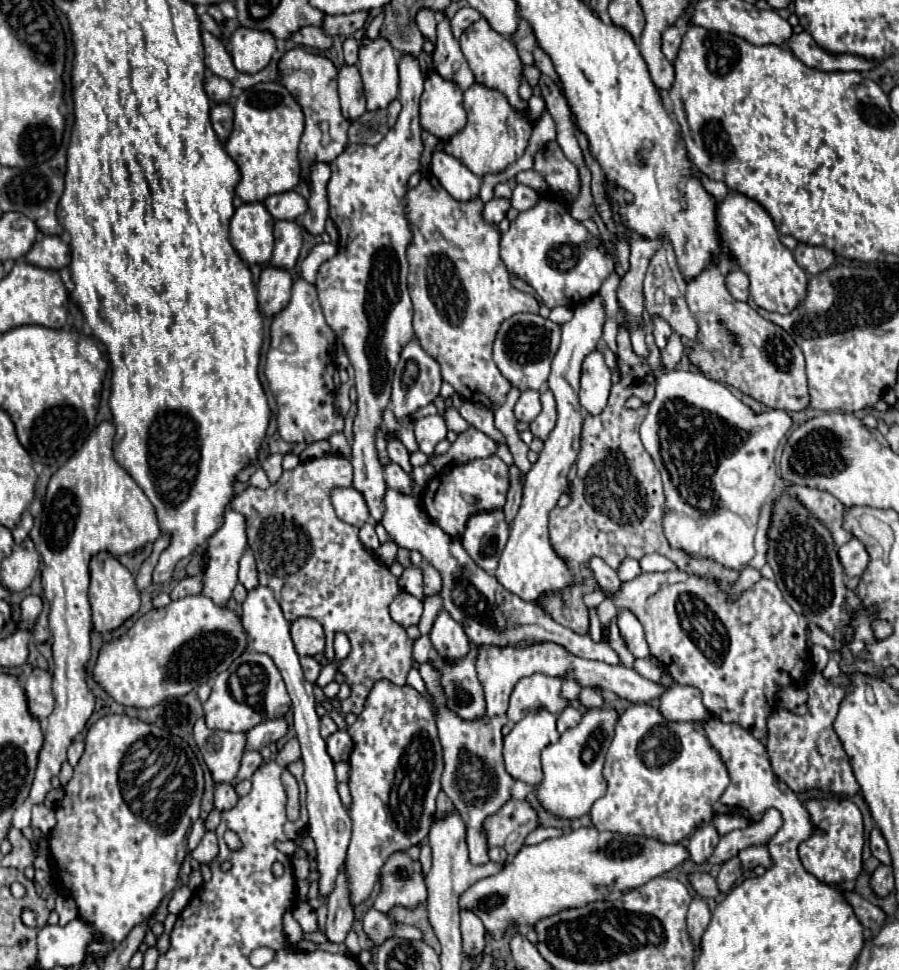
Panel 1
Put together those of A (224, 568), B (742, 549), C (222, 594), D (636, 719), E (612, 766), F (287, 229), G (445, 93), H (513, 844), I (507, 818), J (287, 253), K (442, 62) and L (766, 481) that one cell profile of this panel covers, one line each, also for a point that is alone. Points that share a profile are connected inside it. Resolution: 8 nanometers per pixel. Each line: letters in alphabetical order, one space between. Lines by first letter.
A C
B L
D E
F J
G
H I
K

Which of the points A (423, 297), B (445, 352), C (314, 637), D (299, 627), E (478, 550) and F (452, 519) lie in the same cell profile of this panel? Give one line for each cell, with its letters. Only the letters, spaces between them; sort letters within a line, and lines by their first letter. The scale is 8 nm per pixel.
A B
C D
E
F

